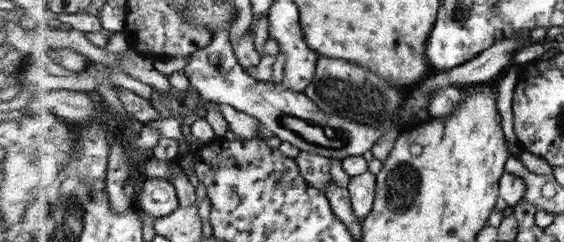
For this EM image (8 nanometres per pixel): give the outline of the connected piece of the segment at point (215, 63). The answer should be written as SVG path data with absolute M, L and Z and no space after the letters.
M233 22L217 34L209 47L191 53L191 63L187 69L183 69L191 81L191 87L199 89L203 98L217 104L235 106L239 111L259 118L283 142L295 145L300 151L309 151L330 159L343 160L347 157L363 156L387 130L381 123L363 125L353 123L345 117L329 115L313 103L307 92L285 89L283 82L255 79L239 61L236 49L231 43L231 27Z

